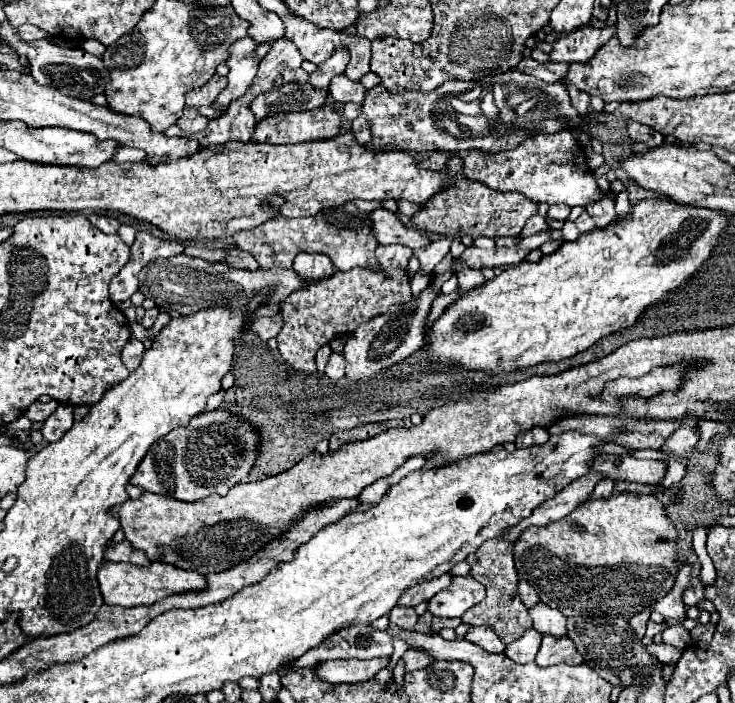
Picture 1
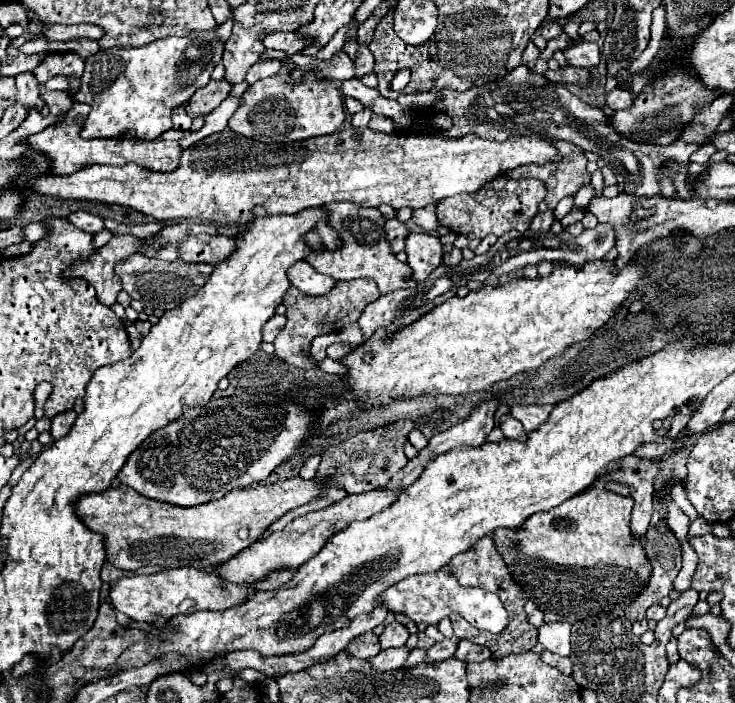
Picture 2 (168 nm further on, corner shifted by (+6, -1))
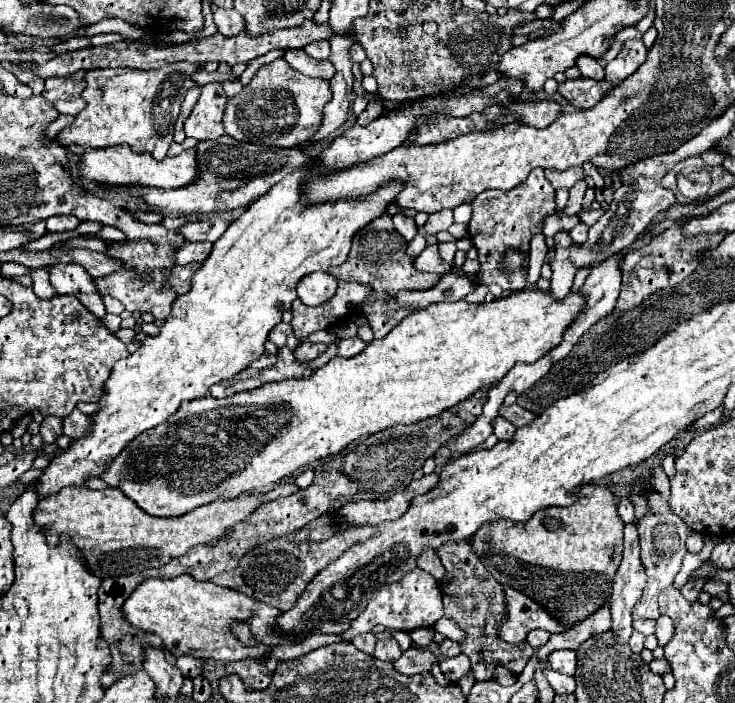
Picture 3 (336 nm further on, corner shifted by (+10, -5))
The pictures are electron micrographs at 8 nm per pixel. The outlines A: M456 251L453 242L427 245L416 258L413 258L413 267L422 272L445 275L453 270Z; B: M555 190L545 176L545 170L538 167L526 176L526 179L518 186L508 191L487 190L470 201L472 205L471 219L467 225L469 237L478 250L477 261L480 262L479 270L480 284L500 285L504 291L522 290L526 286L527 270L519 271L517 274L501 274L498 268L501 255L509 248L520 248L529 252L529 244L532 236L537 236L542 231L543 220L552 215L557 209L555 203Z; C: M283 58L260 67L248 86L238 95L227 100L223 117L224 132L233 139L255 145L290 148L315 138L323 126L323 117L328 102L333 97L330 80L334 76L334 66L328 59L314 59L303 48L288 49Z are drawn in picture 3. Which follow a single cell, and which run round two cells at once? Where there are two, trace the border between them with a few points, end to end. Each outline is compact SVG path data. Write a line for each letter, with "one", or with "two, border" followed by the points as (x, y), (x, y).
A: two, border (438, 244), (438, 254), (452, 266)
B: one
C: two, border (282, 58), (303, 74), (329, 80)

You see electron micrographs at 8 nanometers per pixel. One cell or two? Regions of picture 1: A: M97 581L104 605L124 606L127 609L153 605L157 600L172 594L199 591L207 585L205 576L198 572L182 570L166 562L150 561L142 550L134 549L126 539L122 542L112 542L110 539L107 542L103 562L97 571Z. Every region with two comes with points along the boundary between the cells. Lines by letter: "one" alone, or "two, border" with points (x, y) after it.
A: two, border (103, 559), (137, 564), (151, 562)

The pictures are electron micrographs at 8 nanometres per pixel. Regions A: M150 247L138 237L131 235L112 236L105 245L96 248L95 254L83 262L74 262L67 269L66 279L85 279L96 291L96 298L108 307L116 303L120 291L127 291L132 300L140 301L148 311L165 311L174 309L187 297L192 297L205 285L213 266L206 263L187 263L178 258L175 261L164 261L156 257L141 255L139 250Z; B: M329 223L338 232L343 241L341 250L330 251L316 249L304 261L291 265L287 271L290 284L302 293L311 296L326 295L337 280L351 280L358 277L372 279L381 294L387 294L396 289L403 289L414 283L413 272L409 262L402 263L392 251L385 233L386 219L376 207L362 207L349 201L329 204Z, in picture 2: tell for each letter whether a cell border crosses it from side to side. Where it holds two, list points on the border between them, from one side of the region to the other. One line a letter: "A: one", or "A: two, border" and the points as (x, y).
A: two, border (138, 252), (130, 254), (114, 267), (114, 273), (119, 278), (119, 283), (123, 289)
B: two, border (304, 260), (309, 262), (319, 272), (327, 274), (336, 280)

